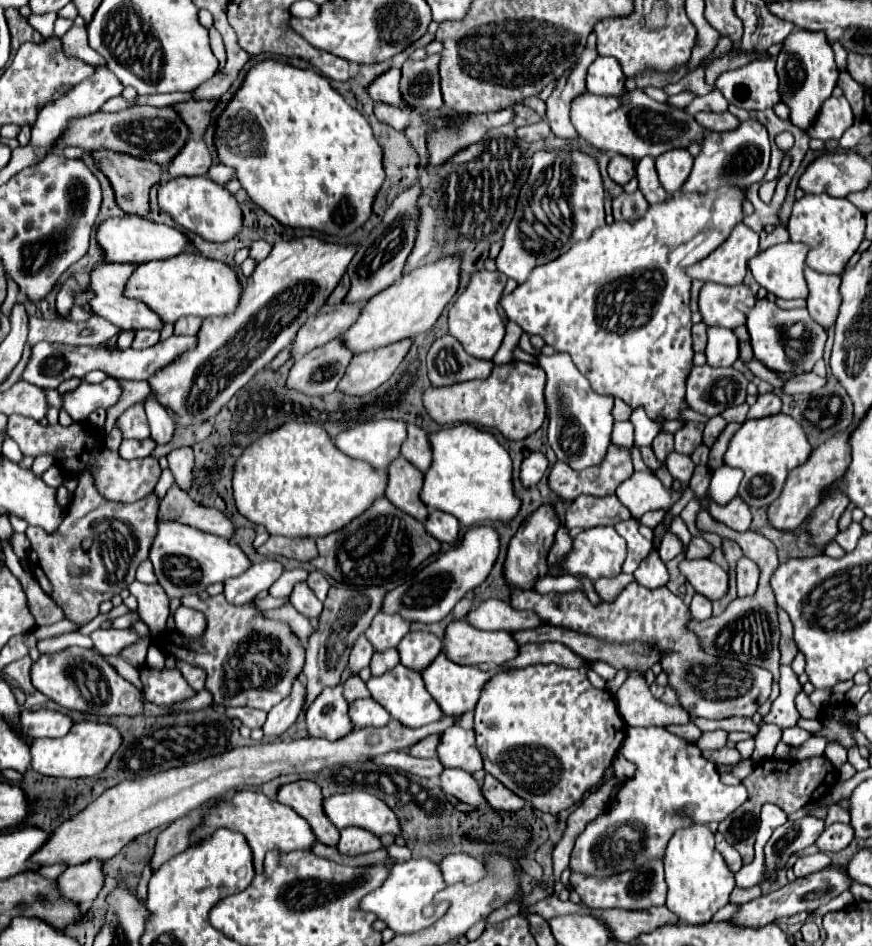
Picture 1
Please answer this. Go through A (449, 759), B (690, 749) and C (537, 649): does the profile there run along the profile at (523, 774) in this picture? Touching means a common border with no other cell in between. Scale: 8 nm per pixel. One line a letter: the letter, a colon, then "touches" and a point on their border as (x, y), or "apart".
A: touches (477, 747)
B: touches (623, 740)
C: touches (549, 664)

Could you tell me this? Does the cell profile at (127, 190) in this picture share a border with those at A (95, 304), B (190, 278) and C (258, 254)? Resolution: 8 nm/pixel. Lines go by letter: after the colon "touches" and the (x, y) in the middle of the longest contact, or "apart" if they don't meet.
A: apart
B: apart
C: apart

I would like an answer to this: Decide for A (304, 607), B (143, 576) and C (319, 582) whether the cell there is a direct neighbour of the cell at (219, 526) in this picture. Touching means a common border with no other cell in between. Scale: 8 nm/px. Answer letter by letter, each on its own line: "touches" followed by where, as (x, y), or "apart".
A: apart
B: apart
C: apart

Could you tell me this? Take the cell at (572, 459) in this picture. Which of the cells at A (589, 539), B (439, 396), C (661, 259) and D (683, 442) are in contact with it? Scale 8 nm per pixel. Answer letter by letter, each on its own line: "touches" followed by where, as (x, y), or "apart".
A: apart
B: touches (544, 389)
C: touches (583, 374)
D: apart

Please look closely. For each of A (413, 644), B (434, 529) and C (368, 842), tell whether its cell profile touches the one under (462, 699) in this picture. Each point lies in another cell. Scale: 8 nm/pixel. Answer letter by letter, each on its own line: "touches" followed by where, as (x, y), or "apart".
A: touches (431, 661)
B: apart
C: apart

